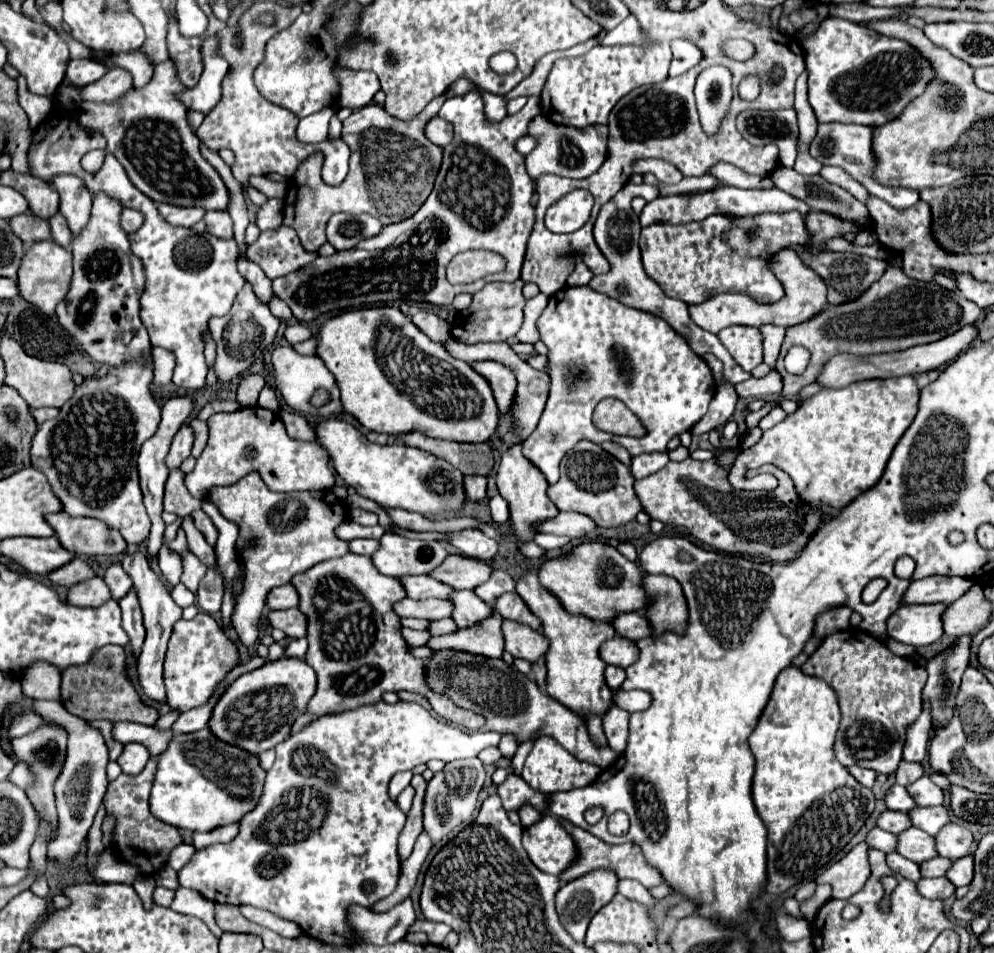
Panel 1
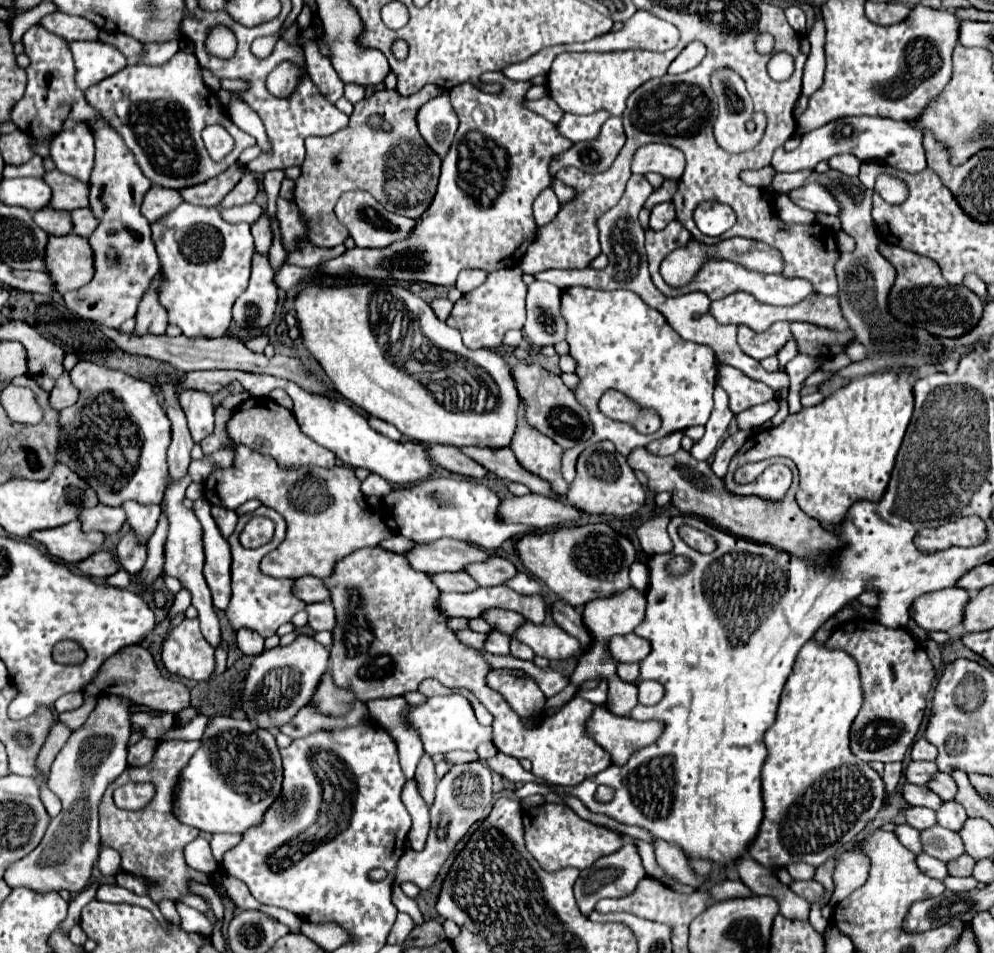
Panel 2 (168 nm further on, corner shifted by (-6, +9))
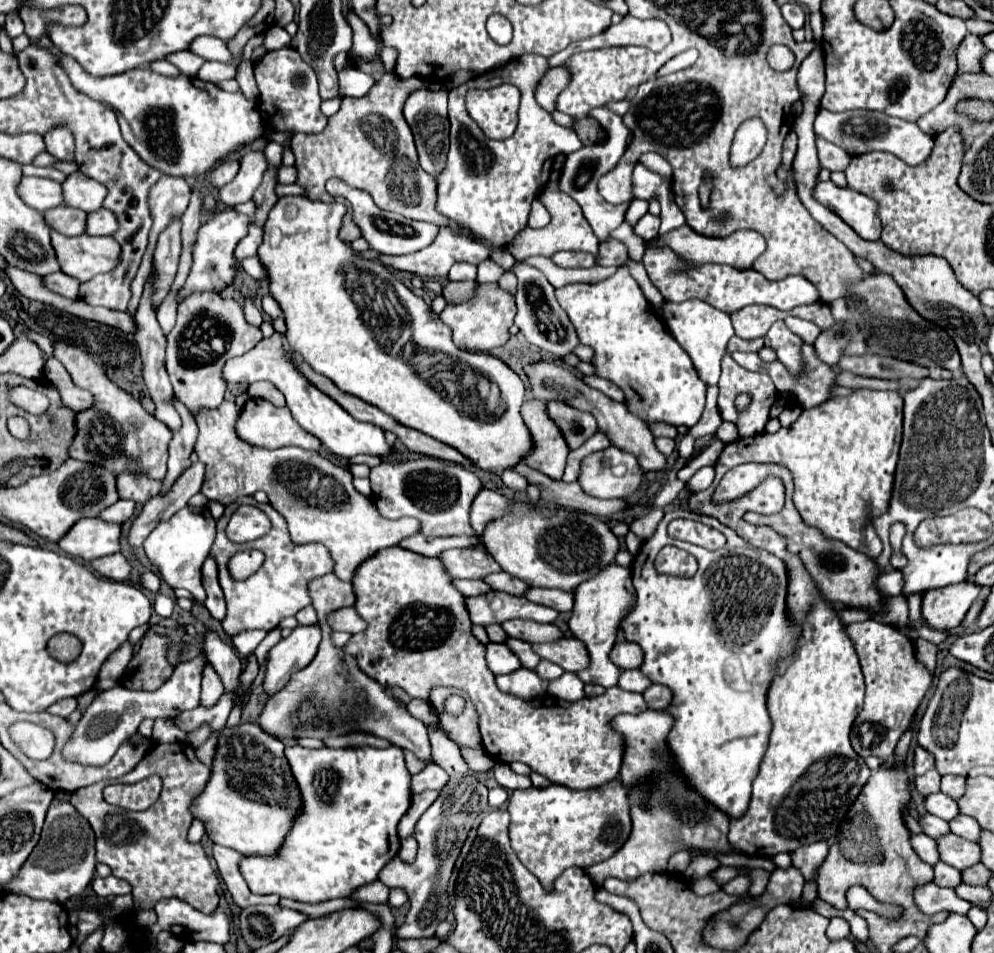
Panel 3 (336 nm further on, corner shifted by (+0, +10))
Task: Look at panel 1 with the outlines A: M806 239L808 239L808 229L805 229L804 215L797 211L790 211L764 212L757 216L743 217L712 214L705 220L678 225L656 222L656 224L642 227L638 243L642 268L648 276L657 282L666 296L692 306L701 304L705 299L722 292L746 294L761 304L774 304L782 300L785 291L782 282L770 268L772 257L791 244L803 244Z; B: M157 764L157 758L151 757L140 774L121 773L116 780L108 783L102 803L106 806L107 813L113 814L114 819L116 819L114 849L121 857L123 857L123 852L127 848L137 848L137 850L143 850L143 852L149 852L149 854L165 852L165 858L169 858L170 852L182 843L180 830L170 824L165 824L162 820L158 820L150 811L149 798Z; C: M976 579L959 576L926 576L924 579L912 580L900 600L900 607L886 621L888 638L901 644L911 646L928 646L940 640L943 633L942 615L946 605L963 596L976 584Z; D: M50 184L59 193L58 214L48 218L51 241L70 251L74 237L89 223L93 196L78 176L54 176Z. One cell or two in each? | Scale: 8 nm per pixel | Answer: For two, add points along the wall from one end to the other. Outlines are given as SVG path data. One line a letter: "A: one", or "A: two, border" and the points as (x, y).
A: one
B: one
C: two, border (946, 604), (933, 602), (900, 605)
D: two, border (58, 214), (64, 218), (73, 237)

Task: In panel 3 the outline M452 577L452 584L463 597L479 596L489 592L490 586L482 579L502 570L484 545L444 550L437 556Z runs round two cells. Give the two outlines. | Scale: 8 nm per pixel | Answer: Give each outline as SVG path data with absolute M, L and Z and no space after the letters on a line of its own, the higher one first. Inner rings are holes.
M484 545L444 550L437 556L452 579L482 579L502 570Z
M452 579L452 584L463 597L486 594L490 589L483 579Z

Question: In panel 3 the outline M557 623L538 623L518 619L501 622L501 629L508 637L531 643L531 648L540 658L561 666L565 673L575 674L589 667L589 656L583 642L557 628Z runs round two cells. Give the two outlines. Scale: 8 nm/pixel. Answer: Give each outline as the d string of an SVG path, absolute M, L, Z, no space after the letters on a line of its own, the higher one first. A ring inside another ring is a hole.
M518 619L501 622L501 629L508 634L508 637L520 639L525 642L552 642L563 635L564 630L557 628L557 623L538 623L534 620Z
M563 633L552 642L533 642L531 648L540 658L561 666L565 673L575 674L589 667L589 656L583 642Z

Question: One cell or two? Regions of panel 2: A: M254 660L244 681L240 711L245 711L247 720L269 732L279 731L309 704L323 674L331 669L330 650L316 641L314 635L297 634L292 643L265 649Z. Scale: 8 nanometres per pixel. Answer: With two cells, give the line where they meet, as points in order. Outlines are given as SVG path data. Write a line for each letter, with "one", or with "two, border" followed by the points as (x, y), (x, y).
A: one

